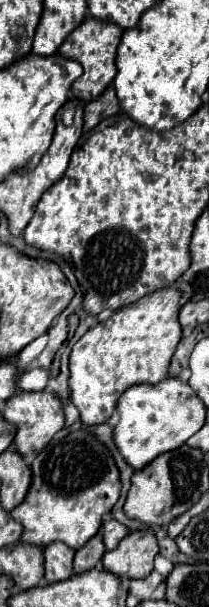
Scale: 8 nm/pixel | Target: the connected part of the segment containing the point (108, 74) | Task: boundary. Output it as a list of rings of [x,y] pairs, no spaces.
[[[85,19],[59,47],[59,55],[65,59],[73,59],[81,63],[83,75],[73,83],[73,95],[81,103],[89,103],[91,99],[97,99],[113,81],[117,67],[115,67],[115,55],[117,55],[117,45],[121,39],[123,29],[115,27],[113,23],[99,23],[97,19]]]

